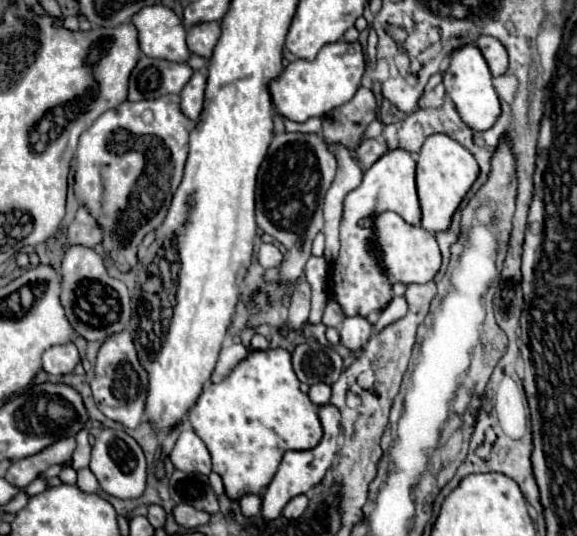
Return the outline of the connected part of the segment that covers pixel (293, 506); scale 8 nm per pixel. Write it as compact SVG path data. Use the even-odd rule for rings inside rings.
M300 494L298 498L292 498L286 504L286 510L282 512L286 518L300 518L304 514L304 510L308 508L308 498L304 494Z

